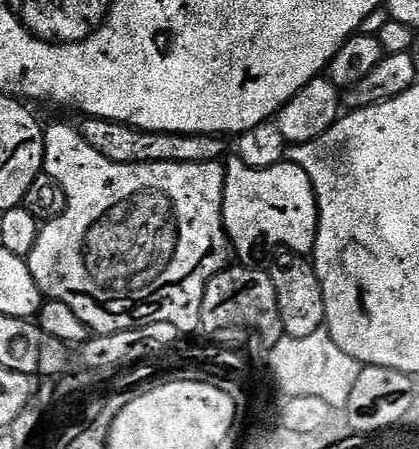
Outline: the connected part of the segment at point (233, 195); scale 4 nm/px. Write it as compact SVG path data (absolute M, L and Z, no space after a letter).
M238 157L230 158L225 167L221 216L225 218L232 254L236 258L238 255L245 265L254 262L261 243L308 256L317 240L317 195L309 174L292 161L282 161L269 168L249 168Z

